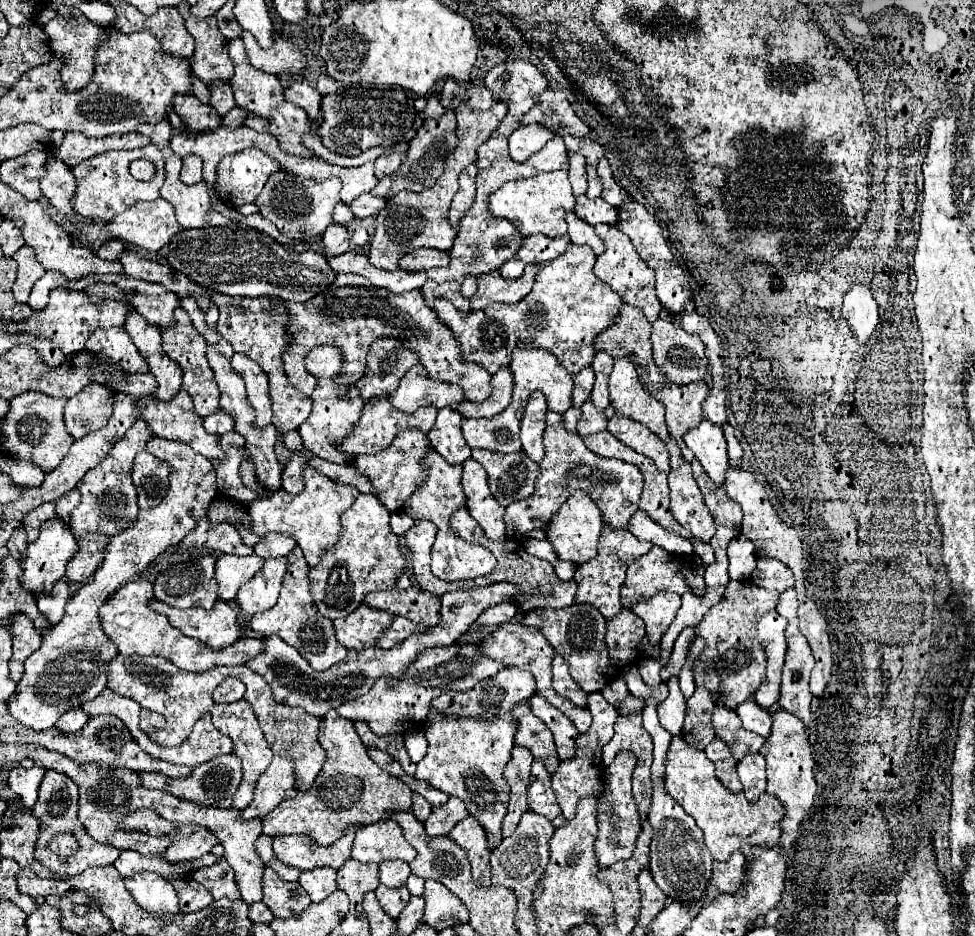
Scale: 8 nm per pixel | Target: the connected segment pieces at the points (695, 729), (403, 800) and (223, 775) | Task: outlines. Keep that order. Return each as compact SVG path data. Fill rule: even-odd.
M696 687L694 695L688 699L688 709L686 709L686 721L682 727L682 739L696 747L696 749L706 749L706 745L716 737L712 729L712 715L714 703L710 699L710 693L704 687Z
M334 709L324 715L324 725L318 737L322 749L326 751L326 763L316 777L312 789L296 791L292 797L284 799L268 817L262 819L264 833L270 837L306 833L318 845L332 845L344 835L348 827L362 823L376 823L390 819L392 813L408 811L412 805L412 791L398 777L384 773L370 757L362 745L354 723L340 717Z
M230 753L230 755L220 755L212 761L206 761L198 767L194 767L192 775L186 777L186 779L170 779L170 777L160 775L160 773L144 773L144 775L140 775L140 779L142 779L144 787L160 789L160 791L166 791L174 797L188 799L188 801L198 803L198 805L232 809L232 797L234 797L234 793L236 793L236 789L242 781L242 761L234 753Z

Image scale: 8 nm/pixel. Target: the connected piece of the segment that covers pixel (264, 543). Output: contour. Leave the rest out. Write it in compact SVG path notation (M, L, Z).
M268 533L260 539L260 543L254 547L254 551L256 551L256 555L268 559L268 557L288 555L296 545L298 545L296 539L292 539L286 533Z

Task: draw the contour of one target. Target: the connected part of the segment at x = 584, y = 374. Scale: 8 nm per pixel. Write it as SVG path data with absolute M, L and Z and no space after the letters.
M584 367L578 375L574 375L574 395L572 395L572 405L580 407L592 391L594 385L594 371L592 367Z

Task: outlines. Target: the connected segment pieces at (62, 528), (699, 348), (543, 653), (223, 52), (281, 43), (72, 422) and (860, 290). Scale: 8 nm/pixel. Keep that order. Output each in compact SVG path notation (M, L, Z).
M58 517L52 521L46 521L40 527L40 537L36 541L28 543L28 551L22 561L22 575L20 575L22 589L34 593L36 597L38 597L38 593L50 593L54 583L64 577L66 561L68 561L68 557L72 557L72 553L76 553L76 539L70 533L70 529L64 523L60 523Z
M658 317L652 323L652 347L654 347L654 361L660 367L660 371L676 385L688 385L694 381L704 379L708 359L704 355L704 343L694 333L686 333L680 325L672 323L672 319Z
M510 621L510 623L504 623L500 629L485 637L480 643L483 645L482 653L486 657L502 661L506 667L518 667L534 673L534 677L536 677L536 693L546 697L556 709L560 709L564 715L568 715L574 721L574 725L576 725L576 729L580 733L588 731L588 727L592 723L590 711L572 705L568 699L560 697L552 689L552 681L550 681L552 679L552 667L550 667L550 661L552 661L552 651L554 649L552 649L552 645L548 645L548 641L544 641L544 637L536 629L532 629L528 625L522 625L520 621Z
M186 1L178 3L178 13L186 21L188 33L196 39L196 51L192 55L192 73L206 85L214 81L228 81L234 73L234 65L228 57L228 39L222 37L216 25L216 17L194 17Z
M242 31L242 41L246 45L246 53L250 63L256 69L262 69L266 73L272 75L294 75L304 71L306 67L306 55L298 49L298 45L294 45L292 41L284 39L280 33L272 33L274 37L274 45L270 49L262 49L256 41L256 37L252 37L252 33Z
M104 385L84 387L76 397L68 399L64 407L64 423L68 433L84 437L84 433L104 427L112 415L114 397Z
M854 285L852 291L844 295L842 319L846 325L844 329L850 331L850 335L856 333L856 351L858 351L862 339L874 335L874 331L880 327L880 307L868 287Z

